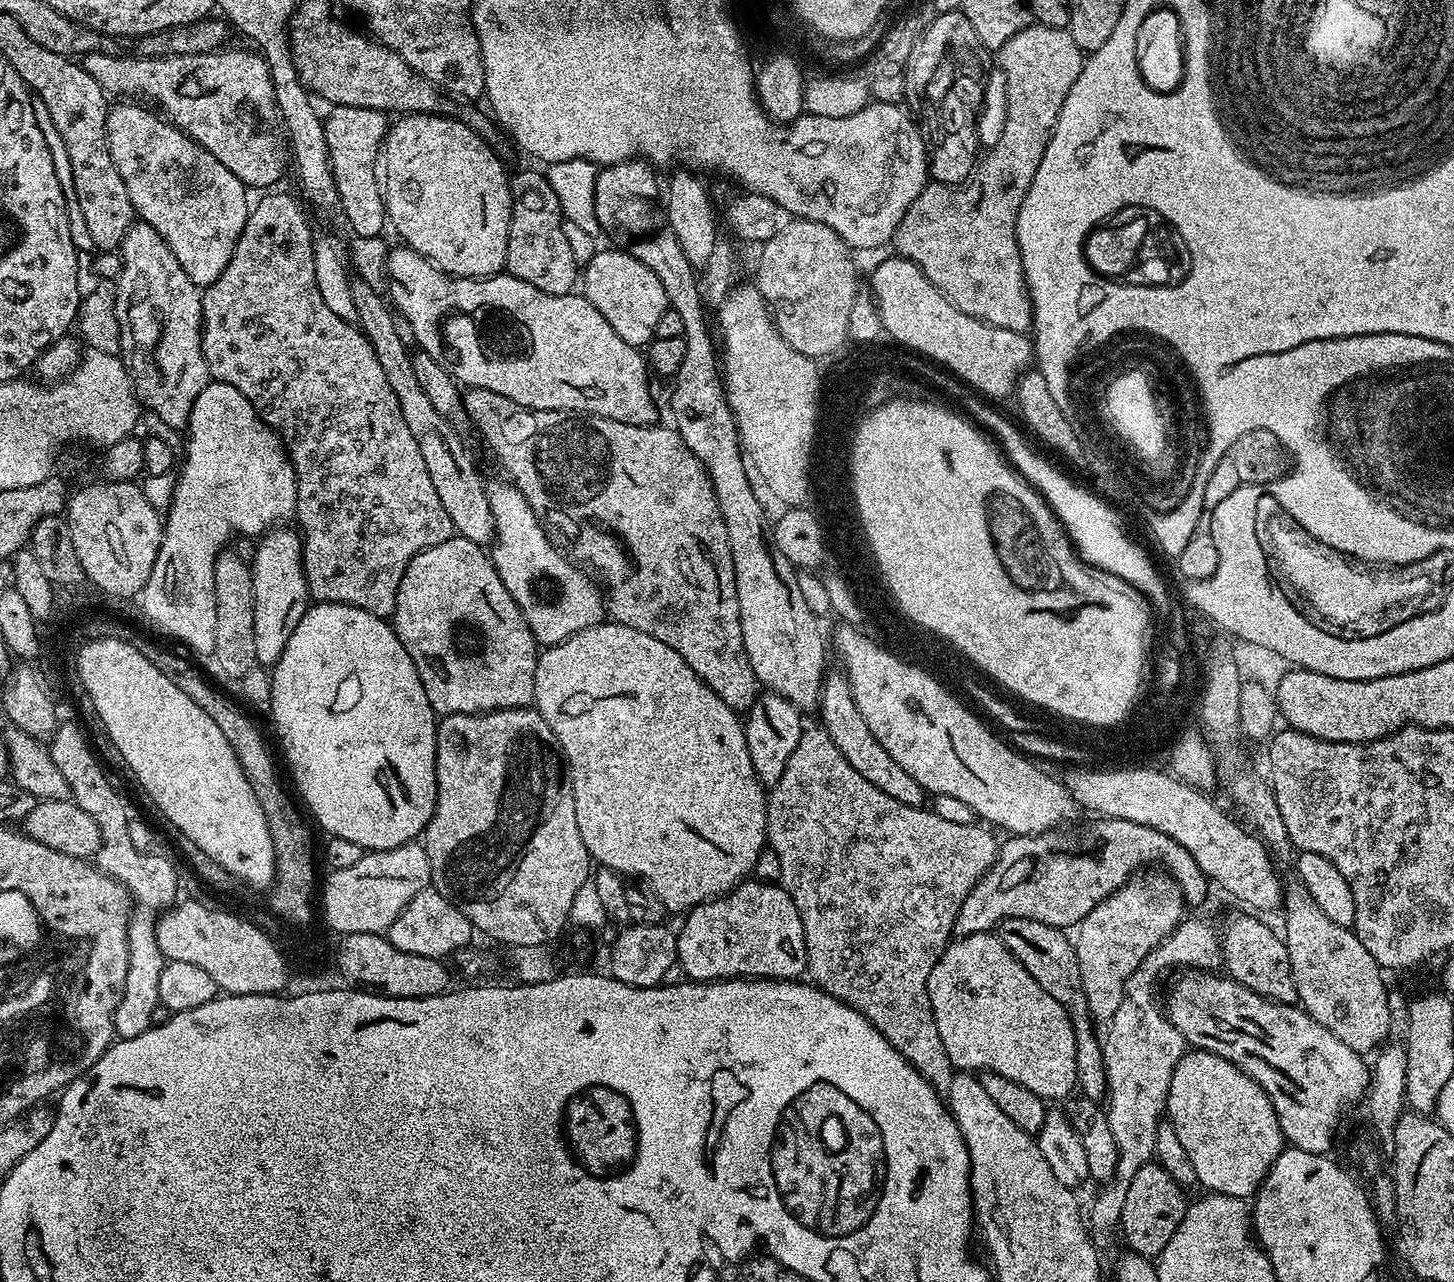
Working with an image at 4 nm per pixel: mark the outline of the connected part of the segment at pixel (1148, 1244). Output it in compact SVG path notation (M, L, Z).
M1149 1162L1130 1178L1130 1190L1126 1190L1126 1202L1122 1202L1122 1214L1118 1225L1119 1231L1124 1231L1127 1247L1139 1256L1155 1258L1170 1242L1174 1230L1184 1217L1186 1199L1185 1189L1171 1177L1157 1162Z

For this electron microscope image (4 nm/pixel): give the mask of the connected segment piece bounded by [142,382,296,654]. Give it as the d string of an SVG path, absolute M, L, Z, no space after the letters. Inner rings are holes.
M209 382L193 404L192 413L189 414L189 420L186 427L186 435L188 434L188 453L184 456L184 465L180 468L180 477L176 480L176 489L172 492L172 505L168 508L168 516L163 521L164 537L162 538L162 546L158 558L152 567L150 578L146 582L142 593L142 601L144 600L144 612L165 632L168 636L173 636L176 640L181 640L188 648L193 648L196 652L206 652L206 654L214 653L214 622L216 621L216 599L214 598L214 562L216 557L220 555L224 544L232 536L232 528L236 532L241 532L244 536L259 537L261 534L269 531L277 522L284 520L293 515L296 510L296 471L292 465L292 461L288 459L287 451L280 442L279 436L260 419L260 415L254 410L254 406L250 406L250 402L242 394L238 394L238 390L234 390L234 386L226 386L225 384L217 384Z

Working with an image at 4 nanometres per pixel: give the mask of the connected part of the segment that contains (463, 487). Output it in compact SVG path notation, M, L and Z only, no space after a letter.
M359 278L352 280L350 294L354 298L354 310L359 327L364 337L372 344L378 362L382 362L382 374L386 374L386 382L390 382L390 390L398 398L398 406L402 406L402 418L406 418L406 426L410 426L410 434L414 434L414 442L418 442L418 451L426 461L426 471L430 473L430 482L434 482L434 490L438 490L438 498L446 514L450 514L453 529L465 536L470 542L481 546L493 543L496 527L494 514L490 510L488 490L460 436L453 425L438 410L430 398L426 398L426 390L418 382L418 374L414 374L410 349L402 344L394 330L394 312L386 303L385 297L375 292L373 285Z

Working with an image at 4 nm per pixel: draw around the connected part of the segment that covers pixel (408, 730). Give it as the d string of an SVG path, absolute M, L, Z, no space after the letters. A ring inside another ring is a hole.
M313 603L305 608L290 642L282 650L278 662L271 669L272 711L270 719L276 723L276 736L284 747L284 756L288 759L288 768L296 779L296 788L302 799L312 811L311 819L328 831L329 837L347 838L349 842L358 842L358 846L370 852L381 852L391 848L401 848L403 844L413 843L423 833L430 822L436 805L436 726L438 714L426 698L422 678L406 654L406 646L396 637L396 631L383 616L375 616L361 608L349 604Z

